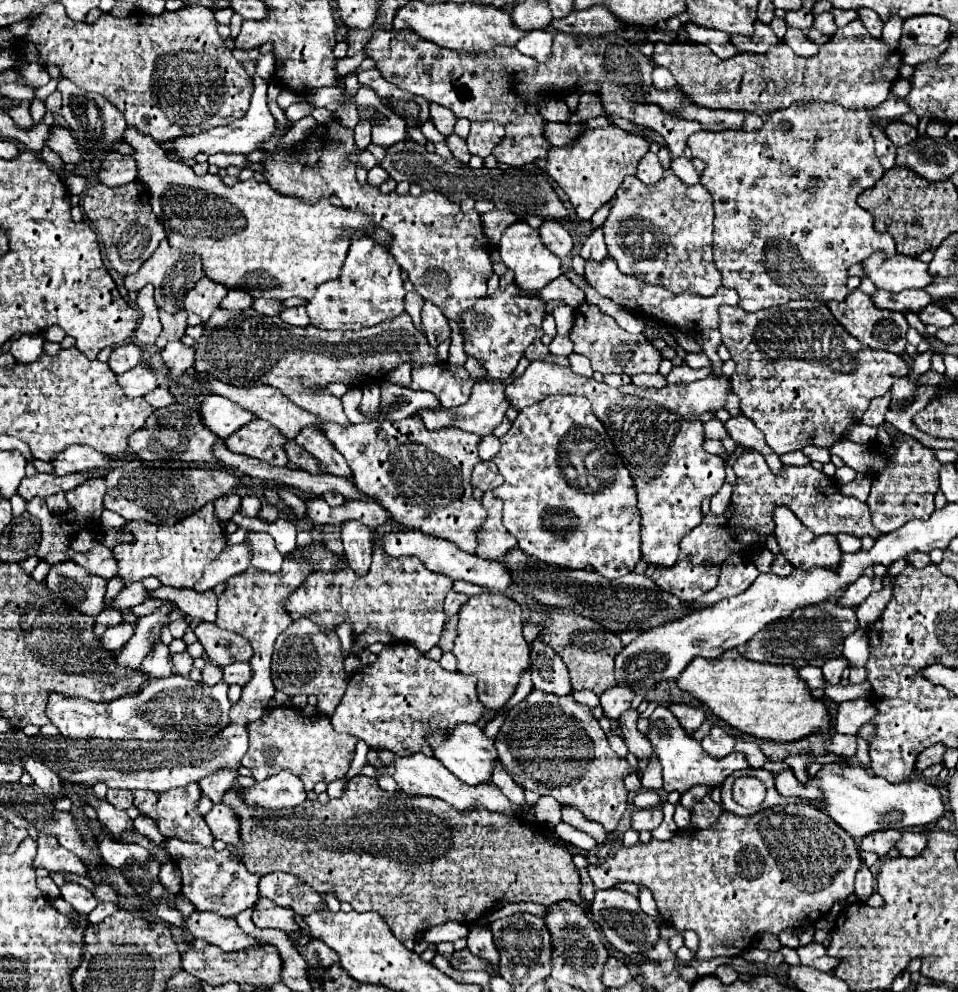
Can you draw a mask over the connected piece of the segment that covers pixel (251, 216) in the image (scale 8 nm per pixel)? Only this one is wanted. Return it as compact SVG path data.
M127 129L127 143L135 149L135 161L139 167L137 179L149 191L149 203L159 223L163 223L167 231L167 241L171 247L181 249L185 253L195 253L203 261L203 271L211 281L225 285L227 289L241 289L249 293L253 299L289 299L301 297L311 299L317 287L329 279L339 277L339 267L343 267L349 241L341 239L341 229L359 229L367 235L375 237L381 245L387 245L389 237L381 229L375 229L371 221L367 221L365 213L349 211L345 207L333 207L329 199L317 203L301 203L293 197L283 197L275 193L267 183L257 183L255 179L225 185L219 175L195 175L193 169L177 159L169 159L167 151L155 143L151 137L135 133L135 129Z

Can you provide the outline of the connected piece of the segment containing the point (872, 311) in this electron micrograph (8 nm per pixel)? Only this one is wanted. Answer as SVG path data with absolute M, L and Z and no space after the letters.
M859 289L851 291L847 295L845 301L837 303L837 301L829 301L827 307L831 309L831 313L835 315L835 319L855 337L859 339L859 343L867 349L881 349L881 351L889 351L889 353L903 353L907 339L905 333L909 329L905 315L899 311L889 311L889 309L879 309L873 305L871 297L861 293Z

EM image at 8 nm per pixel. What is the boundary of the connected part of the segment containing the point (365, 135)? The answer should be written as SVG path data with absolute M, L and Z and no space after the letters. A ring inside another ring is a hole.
M361 121L355 129L353 129L353 135L355 135L355 145L357 149L367 149L367 145L371 143L371 131L367 129L367 123Z

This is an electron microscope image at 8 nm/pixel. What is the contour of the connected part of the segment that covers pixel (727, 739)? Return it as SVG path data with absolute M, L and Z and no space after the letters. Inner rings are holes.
M713 725L709 737L705 737L705 739L701 741L701 745L703 745L703 749L705 749L711 757L721 759L721 757L727 757L727 755L733 751L735 739L733 739L731 735L727 735L721 727Z

